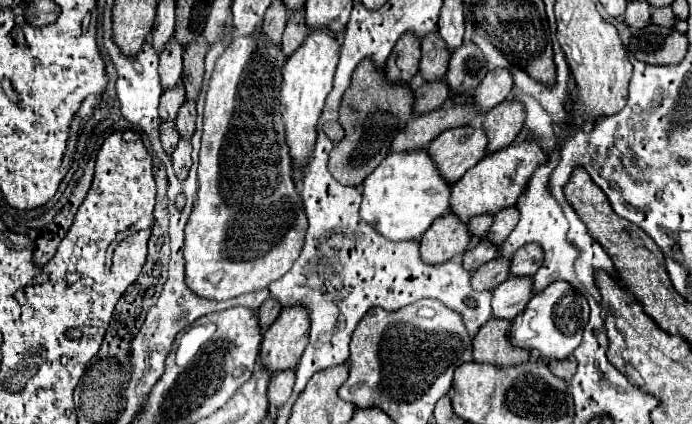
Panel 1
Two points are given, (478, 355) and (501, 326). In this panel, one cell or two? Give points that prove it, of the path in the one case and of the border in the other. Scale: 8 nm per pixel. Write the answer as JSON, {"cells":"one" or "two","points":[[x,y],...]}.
{"cells":"one","points":[[490,339]]}

